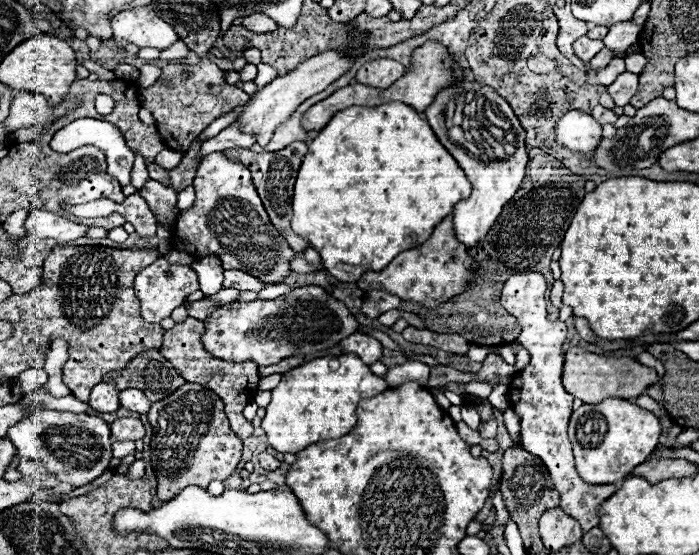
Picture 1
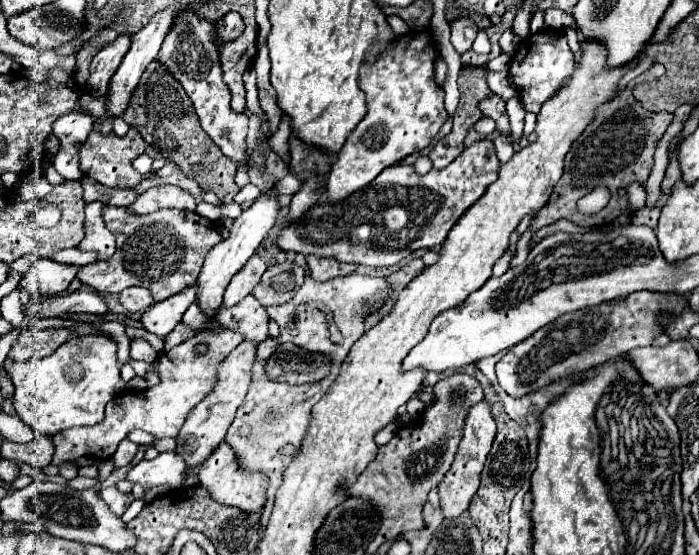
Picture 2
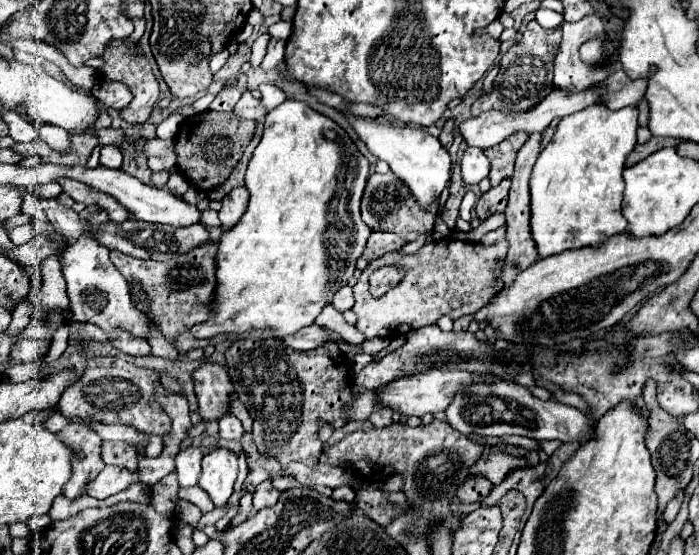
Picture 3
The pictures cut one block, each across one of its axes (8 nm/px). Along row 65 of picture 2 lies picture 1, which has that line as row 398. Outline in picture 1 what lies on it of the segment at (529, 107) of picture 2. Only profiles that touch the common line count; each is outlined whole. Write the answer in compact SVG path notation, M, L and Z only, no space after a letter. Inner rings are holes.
M538 272L514 274L504 282L500 304L518 318L522 332L516 338L532 356L530 366L516 372L510 382L510 404L520 416L520 446L530 454L538 456L554 482L554 488L560 492L560 508L574 520L580 522L582 532L598 526L598 504L612 496L618 488L616 484L586 484L580 480L574 468L574 456L568 440L568 420L572 414L574 396L564 390L562 384L562 366L564 352L562 344L566 340L566 324L562 320L548 320L546 309L546 280Z

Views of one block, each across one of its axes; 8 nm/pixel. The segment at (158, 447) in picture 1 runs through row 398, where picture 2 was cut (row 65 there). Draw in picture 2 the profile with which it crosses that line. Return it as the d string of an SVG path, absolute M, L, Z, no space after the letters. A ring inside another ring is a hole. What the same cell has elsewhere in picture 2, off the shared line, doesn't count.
M190 6L182 8L182 14L174 18L174 26L170 34L166 34L164 44L158 52L158 62L166 66L166 70L182 84L190 100L194 102L196 116L200 118L202 130L212 138L212 142L234 162L238 162L236 184L242 188L248 184L248 168L246 168L246 132L248 132L248 116L238 114L230 108L230 90L222 80L222 66L220 66L220 48L216 38L222 42L230 42L238 38L244 30L244 22L238 14L228 12L224 20L216 24L206 22L200 18Z

